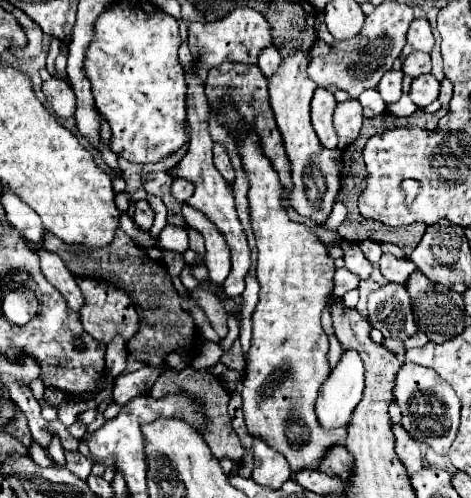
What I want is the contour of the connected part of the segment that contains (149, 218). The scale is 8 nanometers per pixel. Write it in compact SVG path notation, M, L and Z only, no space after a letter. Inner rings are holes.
M138 201L136 203L136 215L134 215L134 223L142 229L142 231L148 231L154 223L154 211L150 209L148 201Z

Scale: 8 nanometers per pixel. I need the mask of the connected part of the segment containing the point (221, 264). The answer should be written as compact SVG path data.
M182 203L182 215L184 215L186 223L190 227L198 229L206 239L204 263L208 267L210 281L216 285L224 283L224 279L230 273L230 249L228 249L224 235L218 233L218 229L206 219L206 215L202 215L198 209L190 207L188 203Z

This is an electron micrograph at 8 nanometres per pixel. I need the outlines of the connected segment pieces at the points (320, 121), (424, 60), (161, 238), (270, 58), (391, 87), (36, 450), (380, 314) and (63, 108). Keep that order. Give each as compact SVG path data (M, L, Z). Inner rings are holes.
M318 87L314 91L314 99L312 99L312 125L316 129L316 135L318 135L320 143L328 149L338 147L338 135L332 127L334 107L336 107L334 95L330 91Z
M412 51L402 63L402 71L404 71L404 75L408 75L412 79L430 73L430 55L422 55L420 51Z
M166 225L158 235L158 247L162 251L174 251L174 253L184 253L188 249L188 235L184 227L176 225Z
M274 45L266 47L266 51L262 51L262 57L258 59L258 67L260 67L260 71L264 73L266 79L270 79L276 73L280 63L282 63L282 57L280 57L280 53Z
M386 71L378 83L378 91L386 103L396 103L402 97L402 71Z
M32 443L28 451L30 451L30 457L32 457L32 461L34 461L36 465L42 465L42 467L52 465L52 463L50 463L50 459L48 459L48 455L46 455L46 451L44 451L38 443Z
M386 283L368 297L368 321L380 329L384 337L404 341L416 333L410 297L404 285Z
M60 79L44 81L42 91L58 117L70 119L76 115L76 95L66 81L60 81Z

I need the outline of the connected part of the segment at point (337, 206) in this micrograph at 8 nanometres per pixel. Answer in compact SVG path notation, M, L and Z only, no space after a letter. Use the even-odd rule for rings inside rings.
M336 201L336 203L334 203L334 209L332 209L330 217L328 217L328 221L324 223L324 227L336 229L336 227L344 221L344 217L346 217L346 205L344 205L342 201Z

